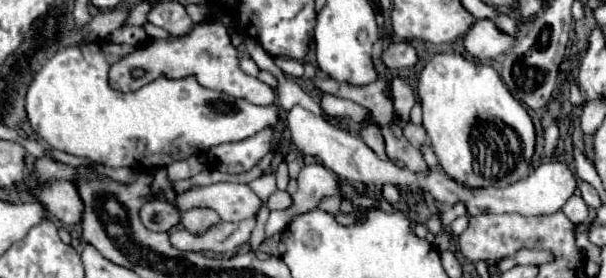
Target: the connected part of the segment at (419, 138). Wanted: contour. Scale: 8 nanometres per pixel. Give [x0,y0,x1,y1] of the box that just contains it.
[403,122,426,151]

